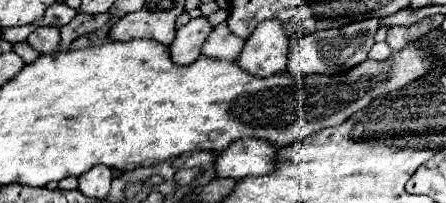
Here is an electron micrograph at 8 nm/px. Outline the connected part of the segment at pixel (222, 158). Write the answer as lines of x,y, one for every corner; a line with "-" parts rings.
247,138
229,144
215,156
215,172
223,178
241,180
247,176
263,176
273,170
277,148
263,140

